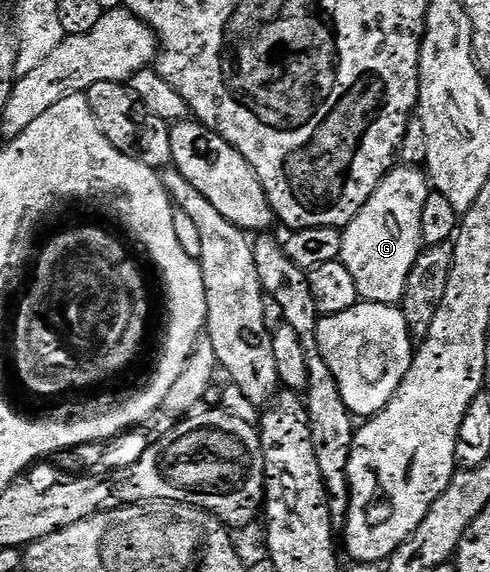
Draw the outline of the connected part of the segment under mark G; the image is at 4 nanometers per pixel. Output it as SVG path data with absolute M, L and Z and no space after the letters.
M401 164L393 167L378 183L374 195L356 212L349 225L343 226L341 253L339 260L350 271L354 279L354 287L358 287L360 301L373 301L383 305L399 306L404 300L406 283L410 279L410 271L418 259L422 248L422 209L430 192L430 182L419 168Z

